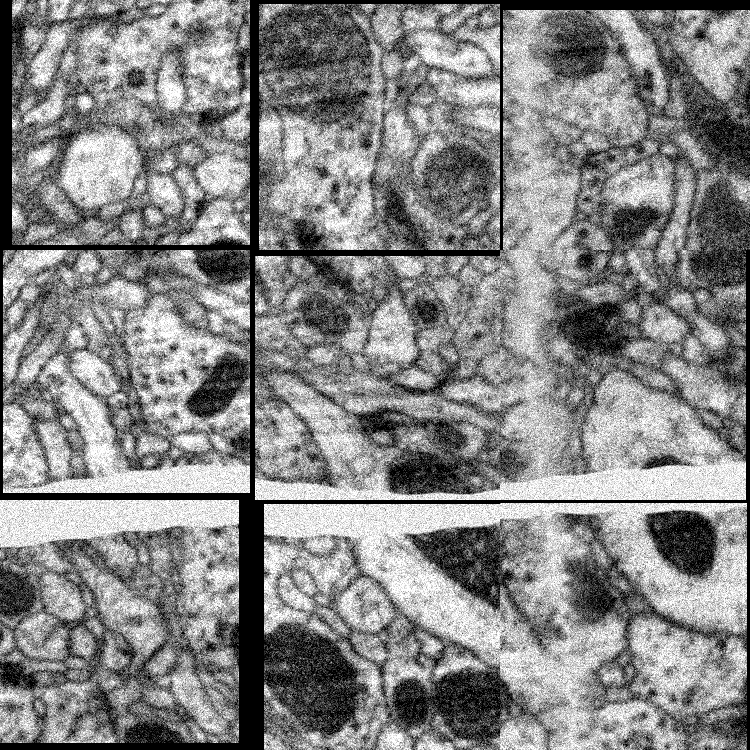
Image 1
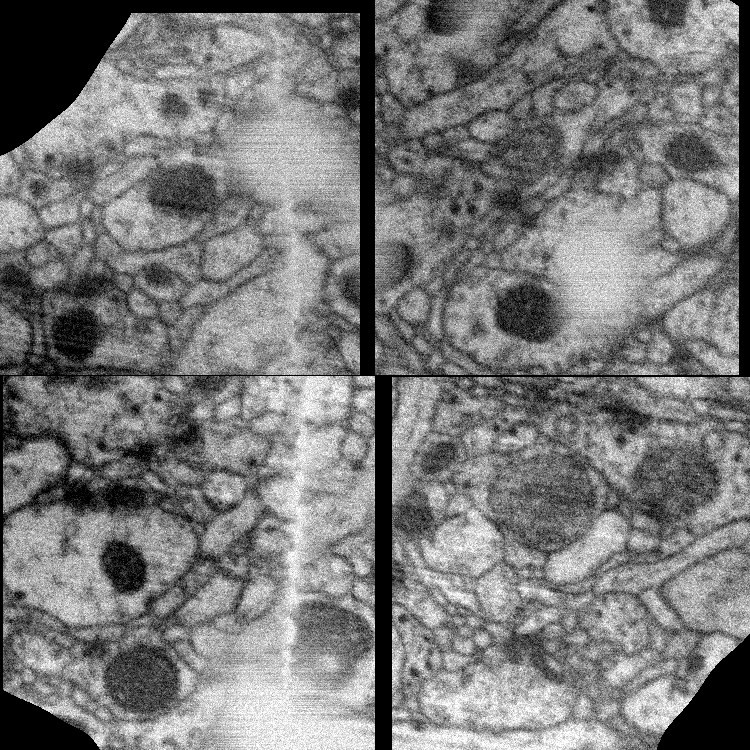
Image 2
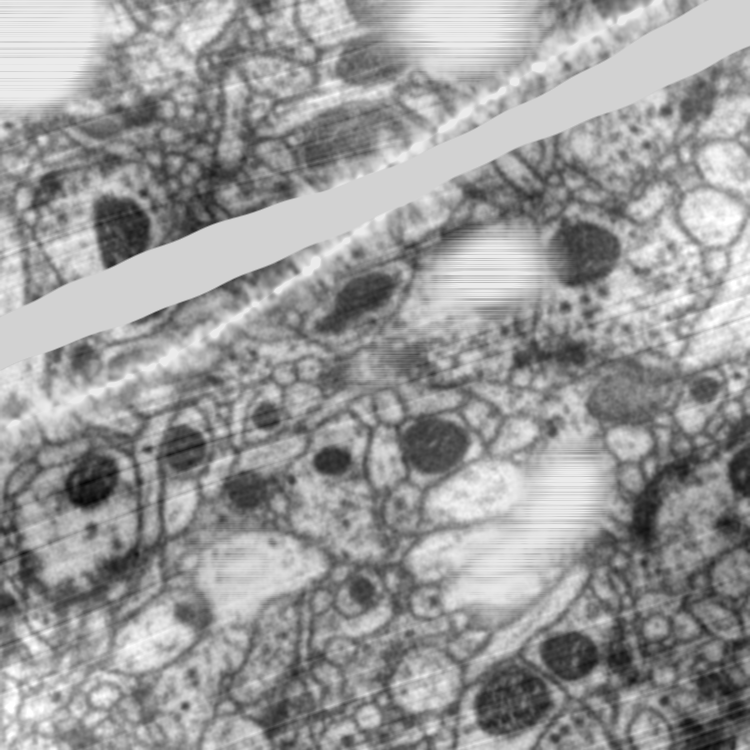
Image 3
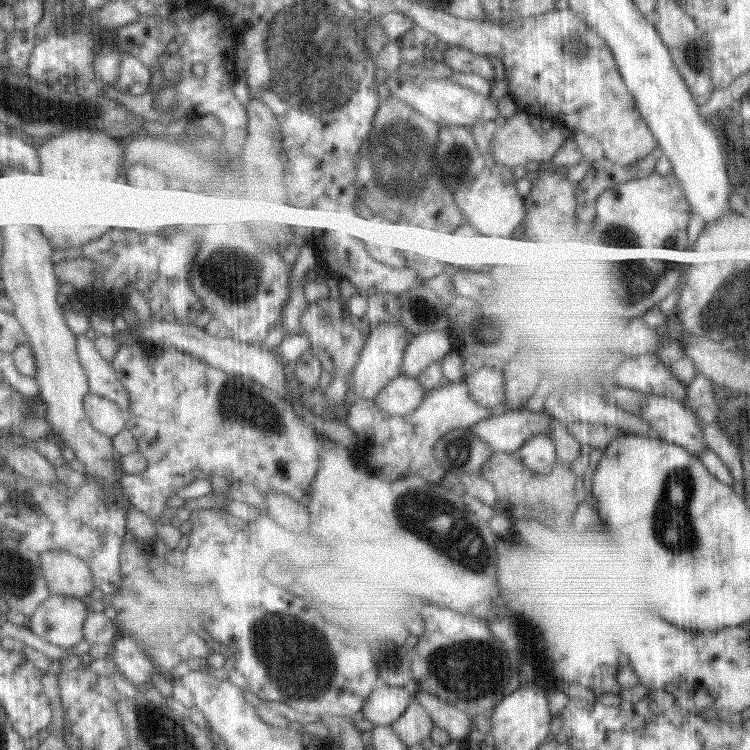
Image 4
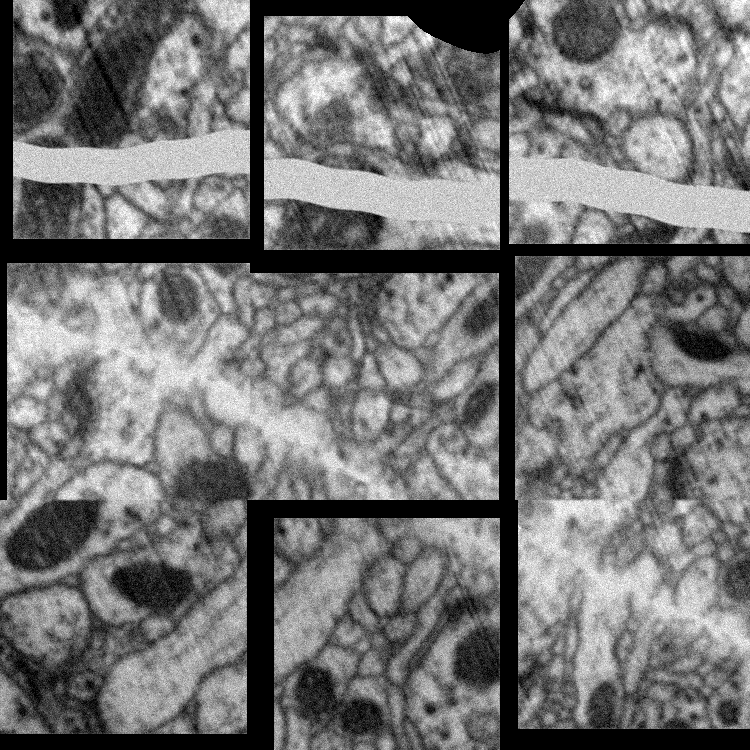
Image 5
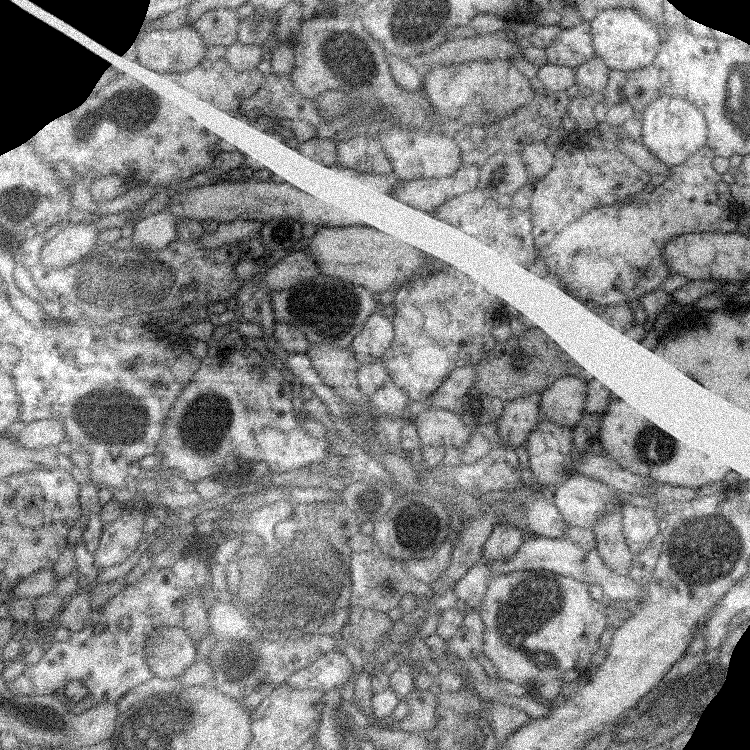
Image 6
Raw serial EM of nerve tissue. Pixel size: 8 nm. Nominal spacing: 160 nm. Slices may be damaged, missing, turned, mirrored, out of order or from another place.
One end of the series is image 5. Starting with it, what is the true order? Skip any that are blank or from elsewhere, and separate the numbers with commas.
5, 1, 4, 2, 6, 3

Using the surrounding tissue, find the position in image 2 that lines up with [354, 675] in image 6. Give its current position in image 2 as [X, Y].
[533, 613]

